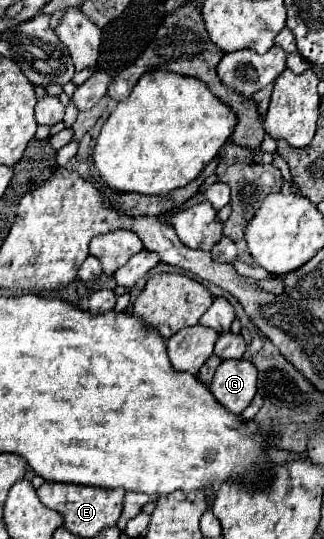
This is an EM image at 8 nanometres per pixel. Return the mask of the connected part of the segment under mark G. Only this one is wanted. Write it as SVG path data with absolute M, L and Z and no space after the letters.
M222 361L214 373L210 393L234 415L240 415L256 395L256 367L246 361Z

